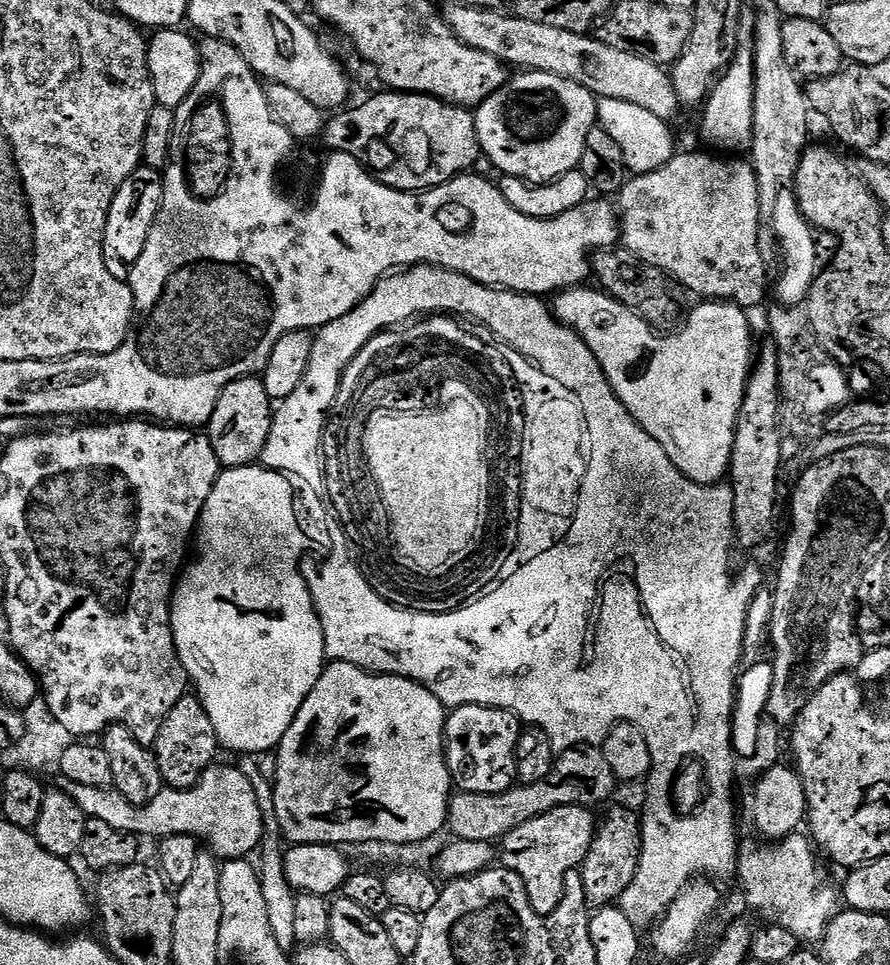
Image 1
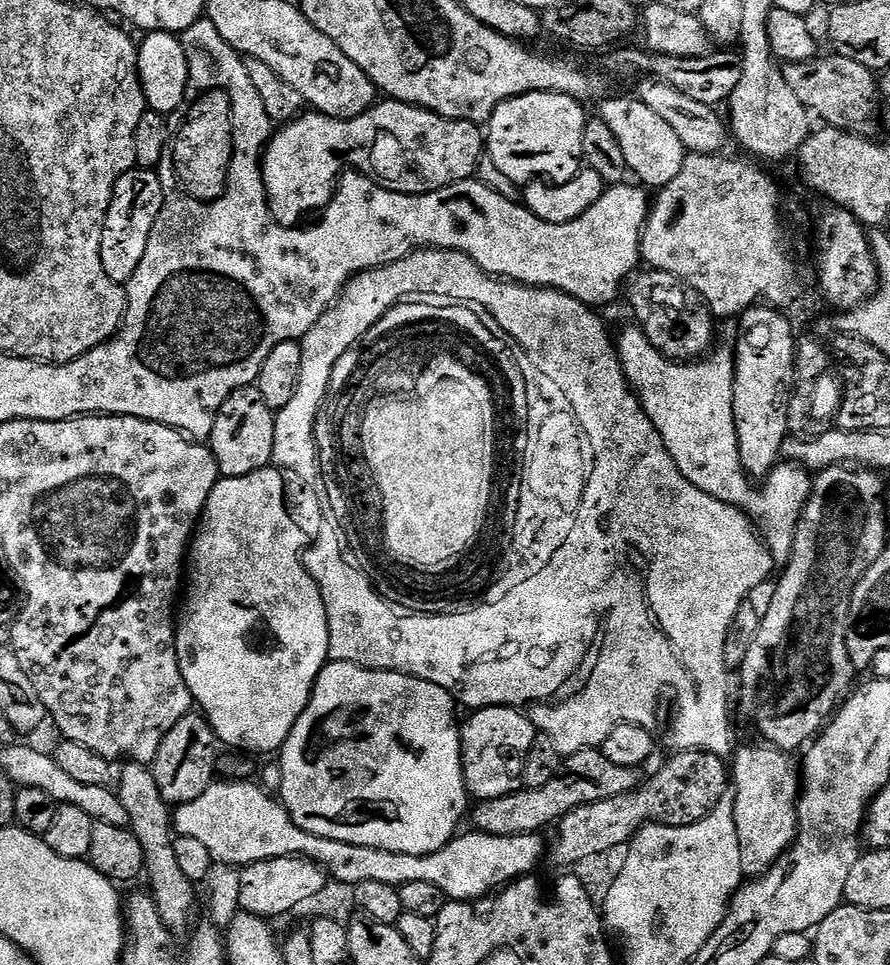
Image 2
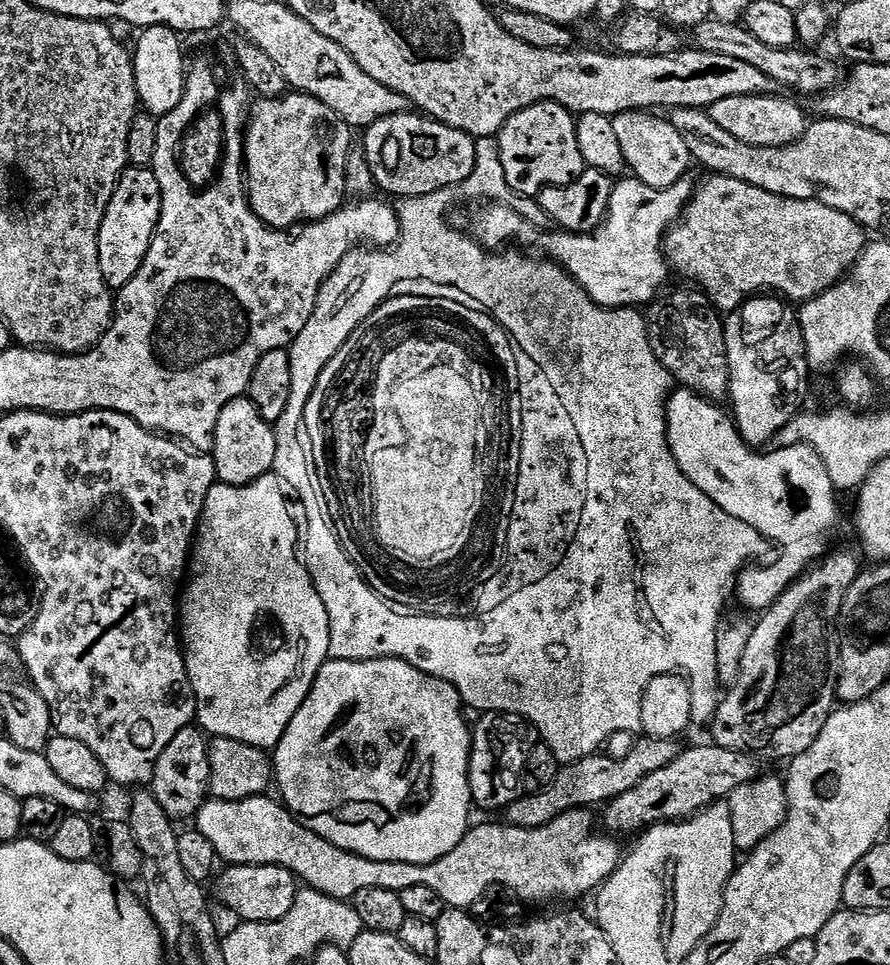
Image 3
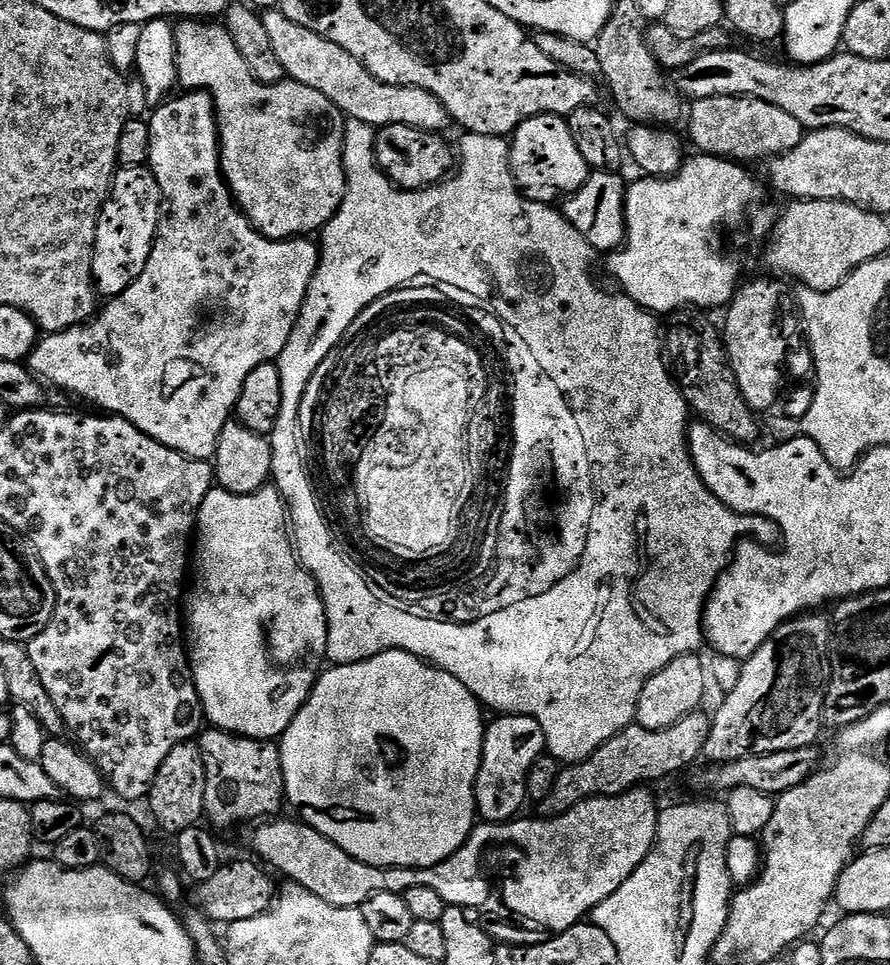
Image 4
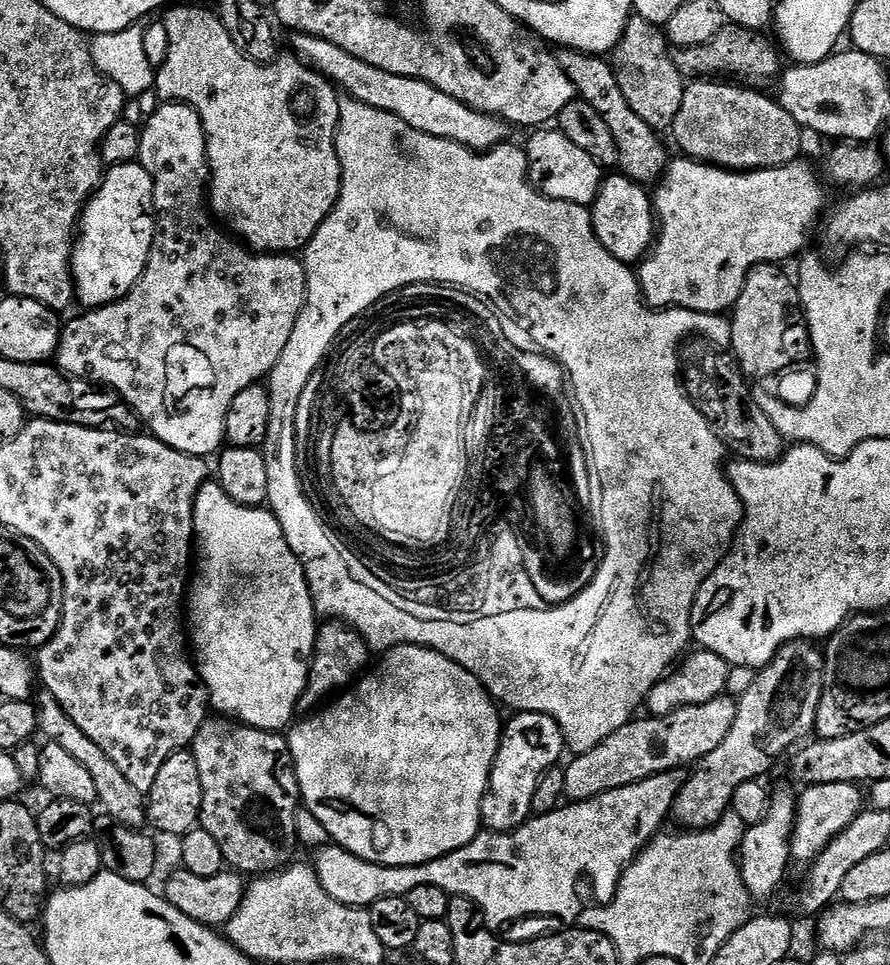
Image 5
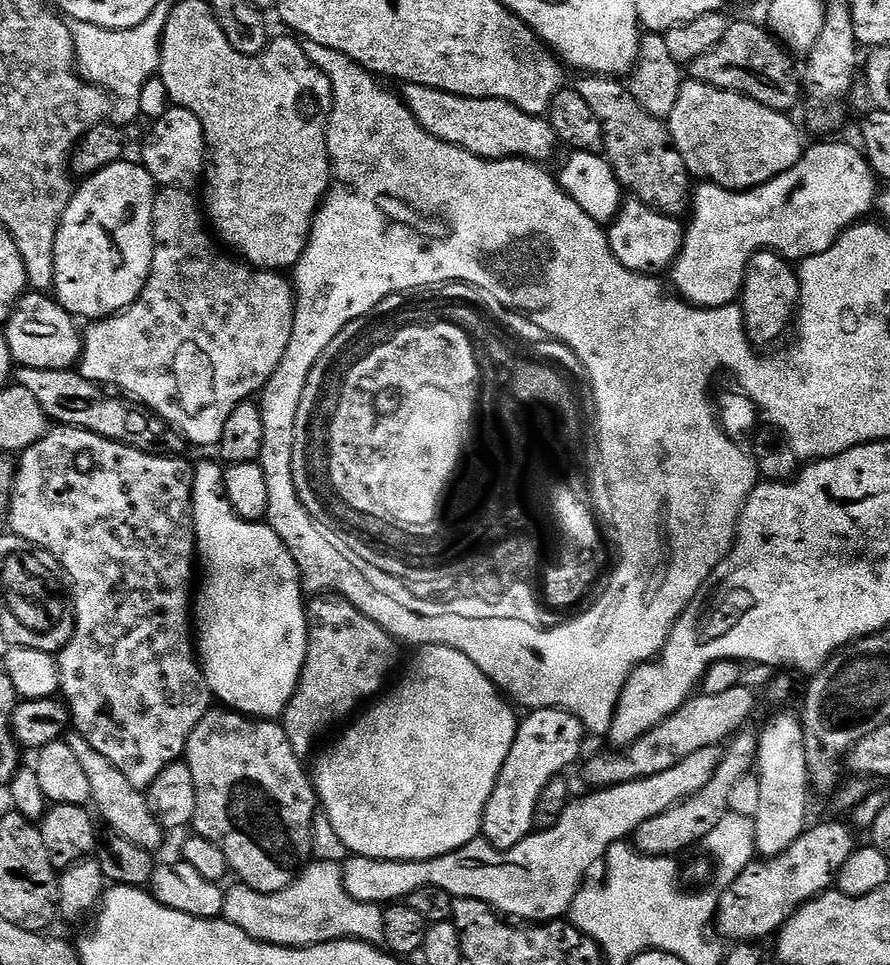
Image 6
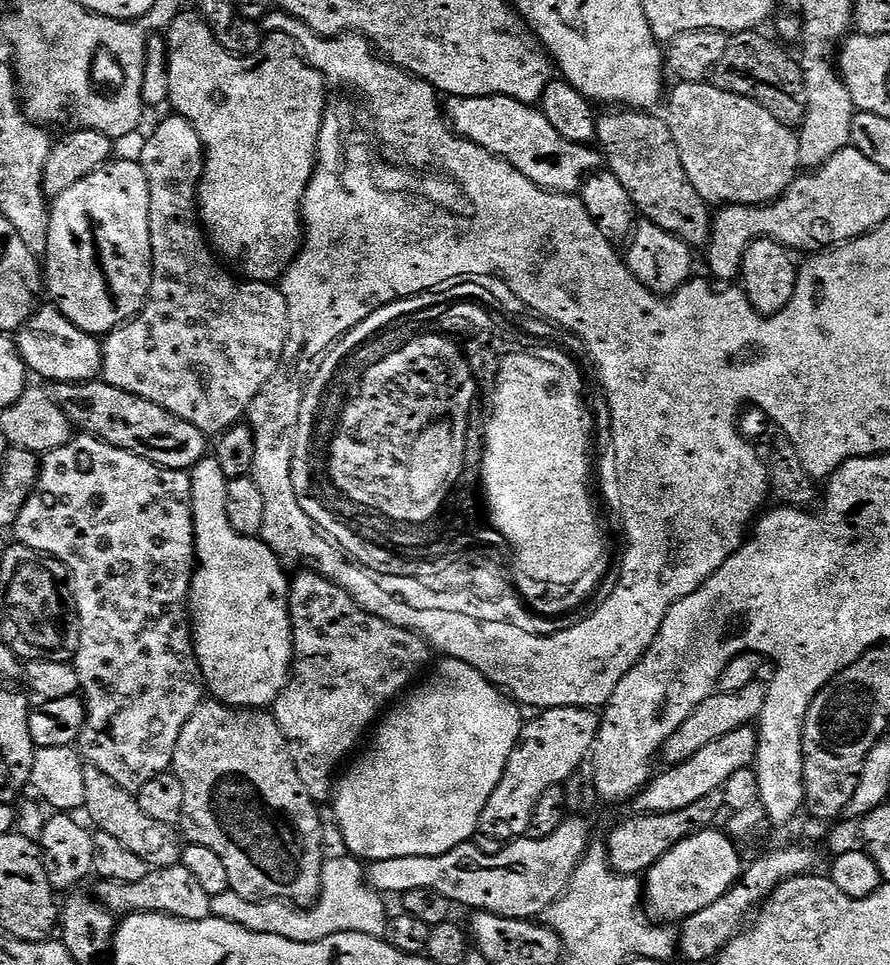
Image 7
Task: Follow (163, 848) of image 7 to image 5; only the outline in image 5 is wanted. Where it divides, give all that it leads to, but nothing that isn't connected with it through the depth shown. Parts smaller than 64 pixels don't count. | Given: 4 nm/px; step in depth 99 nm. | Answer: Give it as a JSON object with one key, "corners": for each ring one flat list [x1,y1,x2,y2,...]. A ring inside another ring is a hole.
{"corners":[[44,690,39,696,40,693,35,697,34,707,36,709,36,726,42,736,44,732,43,739,47,743,65,748,91,774,94,778,94,786,98,786,99,807,104,807,105,814,110,818,109,821,127,828,143,829,146,824,146,800,142,793,134,790,134,786,130,786,129,780,118,771,118,766,114,766,114,762,110,762,110,757,75,724,74,718,70,718,70,714,66,714,66,710,62,710,62,706,56,701,54,694]]}

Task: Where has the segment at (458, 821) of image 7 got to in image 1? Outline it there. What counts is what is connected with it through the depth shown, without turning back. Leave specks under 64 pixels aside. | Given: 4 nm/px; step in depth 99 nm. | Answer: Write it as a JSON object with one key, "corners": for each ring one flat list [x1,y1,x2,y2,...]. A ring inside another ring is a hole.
{"corners":[[332,662,325,667,314,690,302,702,302,710,294,718,290,730,282,738,276,756,274,771,274,805,281,823,281,834,289,845,293,844,420,844,431,836,445,831,448,823,448,802,454,795,452,775,444,760,444,721,446,709,437,696,412,680,401,676,381,676,367,672,346,662]]}

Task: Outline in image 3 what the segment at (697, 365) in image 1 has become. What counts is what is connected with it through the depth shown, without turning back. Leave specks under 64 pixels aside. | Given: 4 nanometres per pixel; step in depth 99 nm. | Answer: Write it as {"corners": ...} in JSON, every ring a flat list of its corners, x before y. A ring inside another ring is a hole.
{"corners":[[681,387,676,391,669,395,666,405,668,445,674,454,674,462,678,462,682,474,686,474,686,478,690,478,690,482,694,482,702,494,722,506,730,518,738,518,746,522,746,526,754,526,754,530,778,546,778,555,773,564,749,566,736,577,735,599,740,599,748,608,767,610,795,580,800,579,829,551,828,535,835,530,840,520,840,504,836,501,838,492,834,487,833,473,826,470,818,454,808,444,795,444,789,448,780,446,777,452,749,448,736,429,736,421,725,409,724,412,720,409,719,403,699,396,689,388]]}

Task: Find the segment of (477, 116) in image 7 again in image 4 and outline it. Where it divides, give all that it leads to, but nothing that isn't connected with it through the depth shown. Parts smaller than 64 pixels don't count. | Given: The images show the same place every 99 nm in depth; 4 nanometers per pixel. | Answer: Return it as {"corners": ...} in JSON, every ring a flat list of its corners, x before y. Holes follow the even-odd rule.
{"corners":[[268,10,262,17,266,34,270,34,270,46,274,46,278,62,282,62,285,77,326,94,326,98,330,98,348,120,366,122,377,130,388,130,393,124,401,124,437,134,443,133,443,128,450,124,446,106,442,106,434,94,414,86,394,86,374,78,374,74,370,74,354,54,346,54,342,46,334,46,334,42,322,38,322,34,314,34,314,30,290,22,284,12]]}

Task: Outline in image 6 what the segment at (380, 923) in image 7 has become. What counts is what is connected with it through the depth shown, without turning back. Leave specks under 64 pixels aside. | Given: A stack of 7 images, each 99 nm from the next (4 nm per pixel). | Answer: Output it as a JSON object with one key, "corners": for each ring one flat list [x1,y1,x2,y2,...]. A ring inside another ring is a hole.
{"corners":[[318,860,305,867,296,877,296,881,286,886,286,890,259,892,245,884,233,883,233,888,229,887,224,893,223,919,229,920,231,924,250,934,250,938,260,940,263,944,277,944,283,948,309,948,315,944,329,944,335,940,361,940,363,944,383,945,384,908,370,902,358,902,358,898,354,898,346,890,343,867,332,860]]}

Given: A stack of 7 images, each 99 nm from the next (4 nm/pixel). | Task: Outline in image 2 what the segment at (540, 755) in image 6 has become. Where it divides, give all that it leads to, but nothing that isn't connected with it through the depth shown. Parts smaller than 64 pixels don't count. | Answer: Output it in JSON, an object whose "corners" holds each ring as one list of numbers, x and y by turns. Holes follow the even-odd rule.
{"corners":[[478,708,460,728,464,787,477,801,493,800,521,791,526,754,538,735,528,717,516,708]]}

